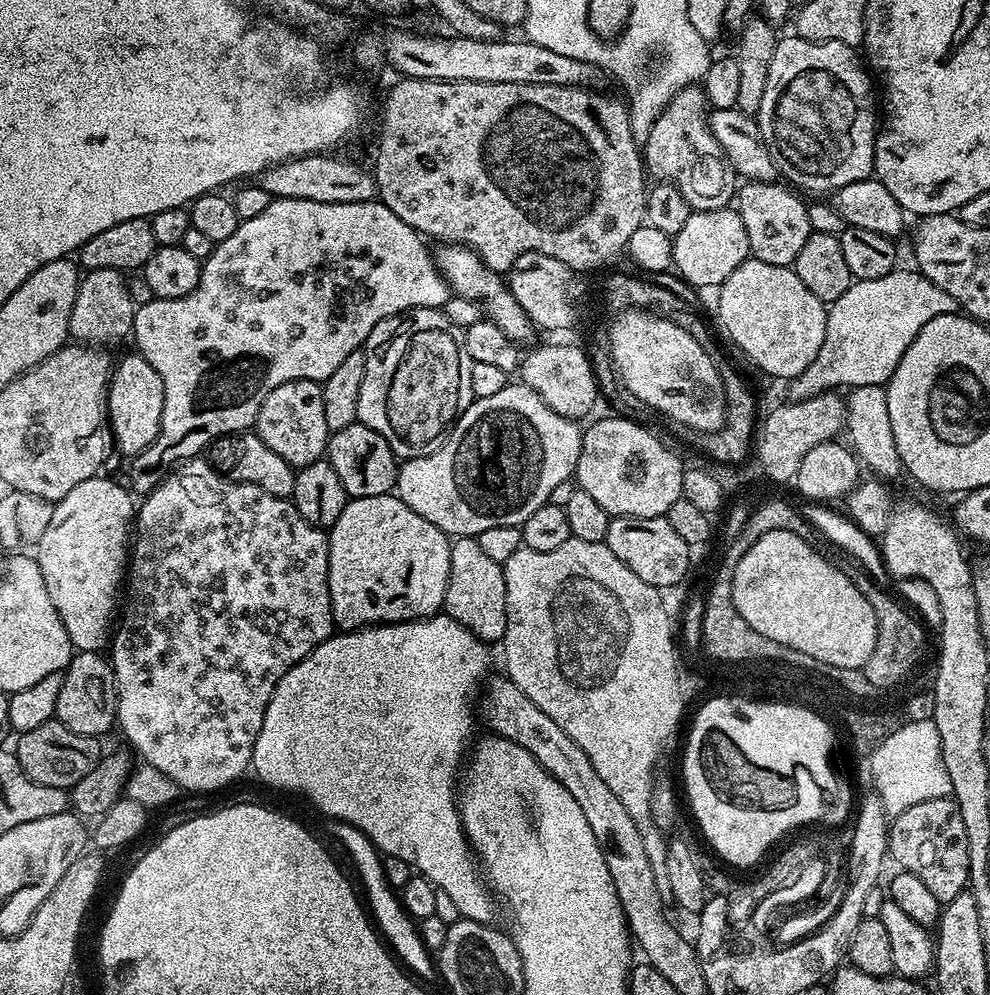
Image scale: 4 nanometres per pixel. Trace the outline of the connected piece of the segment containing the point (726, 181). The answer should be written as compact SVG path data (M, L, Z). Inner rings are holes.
M703 87L684 88L653 122L642 146L645 173L653 181L674 185L694 212L729 207L738 192L736 172L708 125L709 111Z

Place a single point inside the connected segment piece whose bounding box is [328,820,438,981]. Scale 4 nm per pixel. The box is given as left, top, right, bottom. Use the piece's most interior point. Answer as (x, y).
(397, 928)

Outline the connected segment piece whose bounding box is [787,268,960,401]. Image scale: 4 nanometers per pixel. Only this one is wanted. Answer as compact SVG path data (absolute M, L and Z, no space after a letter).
M895 268L882 278L853 281L845 294L831 301L822 347L818 350L814 362L802 374L789 381L790 390L787 397L791 401L805 400L822 392L838 390L841 385L846 386L845 388L887 385L889 378L897 369L898 362L901 361L902 354L909 348L910 342L917 337L918 330L922 330L922 326L935 317L957 315L959 310L959 305L950 294L926 279L922 272L912 268L910 270Z

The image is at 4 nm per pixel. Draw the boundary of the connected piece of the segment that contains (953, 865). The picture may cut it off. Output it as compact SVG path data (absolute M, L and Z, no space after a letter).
M943 796L920 800L914 806L902 810L902 814L891 817L888 825L888 856L896 859L896 868L915 874L924 885L940 900L941 905L949 904L958 894L969 887L968 851L966 850L966 825L962 822L962 814L956 801Z

